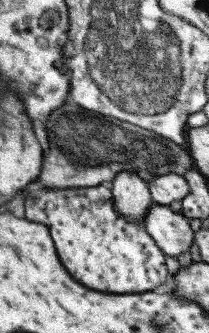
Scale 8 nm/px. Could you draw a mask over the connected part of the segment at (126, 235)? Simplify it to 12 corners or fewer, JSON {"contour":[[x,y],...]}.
{"contour":[[106,187],[28,191],[82,285],[148,293],[166,255]]}

